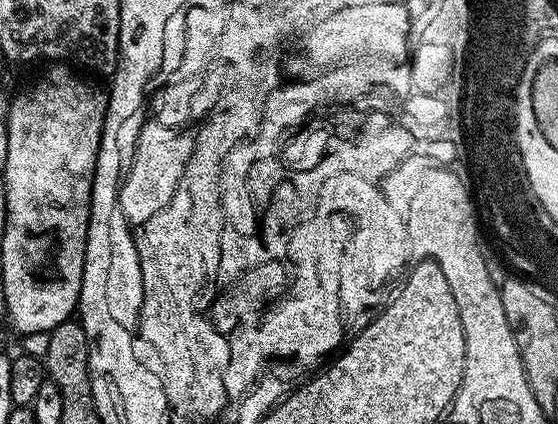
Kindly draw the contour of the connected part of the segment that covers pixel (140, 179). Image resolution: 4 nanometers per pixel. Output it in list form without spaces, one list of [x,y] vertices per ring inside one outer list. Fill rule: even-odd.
[[[147,120],[144,123],[138,148],[120,188],[119,208],[128,221],[146,221],[146,216],[150,216],[156,210],[154,198],[160,202],[160,196],[162,196],[162,204],[168,200],[173,188],[172,170],[174,170],[174,166],[172,166],[172,156],[181,157],[190,154],[193,150],[194,140],[181,136],[176,130],[170,130],[168,126],[156,128],[156,123],[153,120]]]

